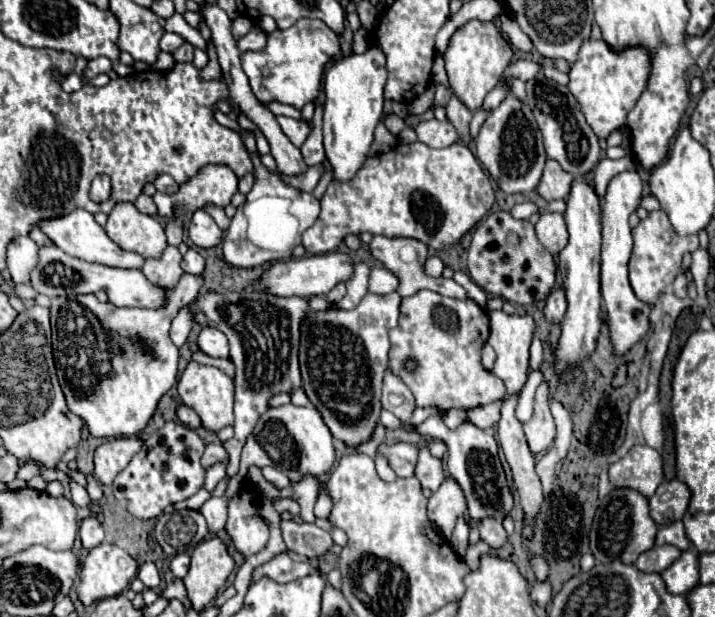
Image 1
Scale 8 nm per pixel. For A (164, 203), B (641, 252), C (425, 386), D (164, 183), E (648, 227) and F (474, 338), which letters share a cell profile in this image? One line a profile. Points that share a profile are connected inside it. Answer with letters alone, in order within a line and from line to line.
A
B E
C F
D

